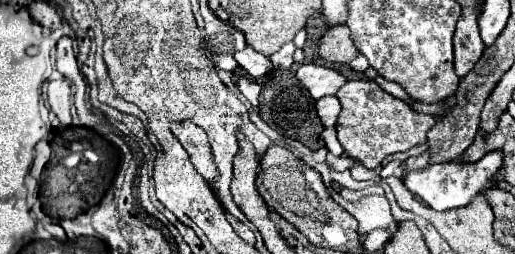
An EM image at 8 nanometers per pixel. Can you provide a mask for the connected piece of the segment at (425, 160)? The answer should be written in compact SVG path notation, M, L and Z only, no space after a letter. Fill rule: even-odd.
M424 151L424 153L420 153L420 155L416 155L416 157L410 157L408 161L406 161L406 169L410 171L410 169L422 169L422 167L426 167L426 165L430 165L430 151Z

